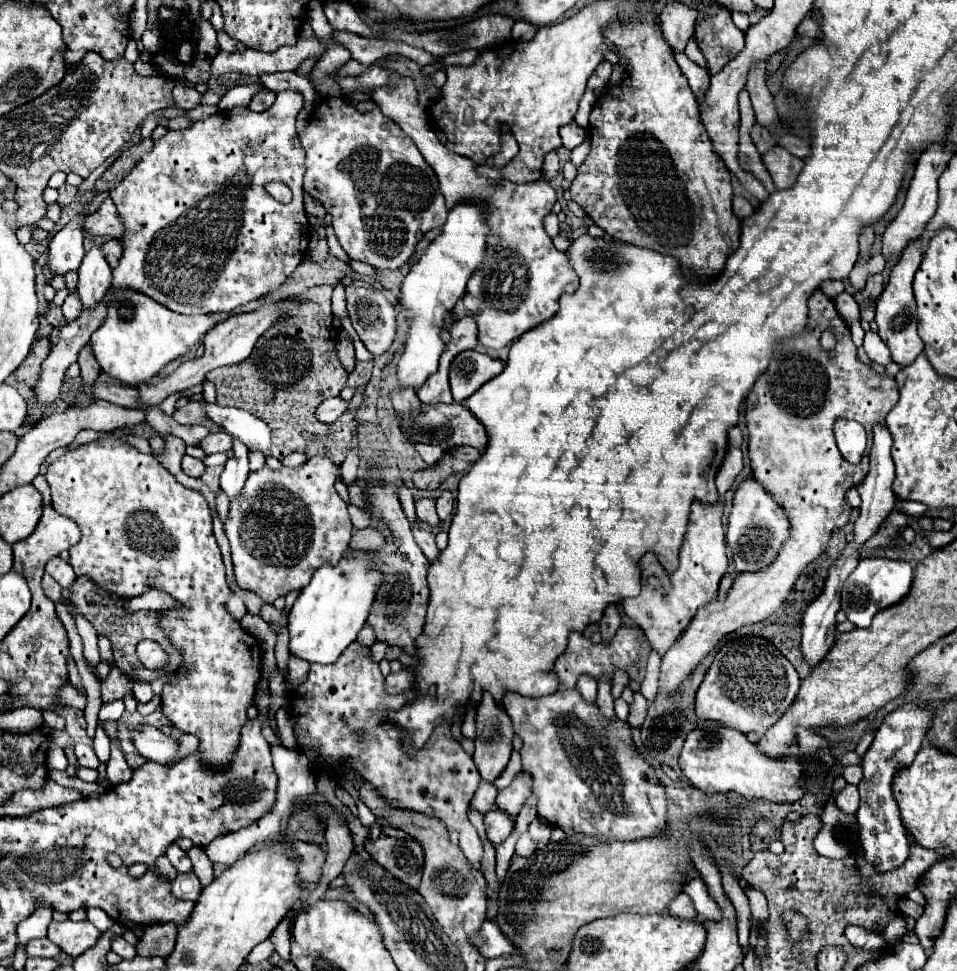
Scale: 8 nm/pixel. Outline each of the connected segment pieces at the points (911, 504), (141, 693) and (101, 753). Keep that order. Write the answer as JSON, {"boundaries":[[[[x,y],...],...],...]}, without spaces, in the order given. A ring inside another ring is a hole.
{"boundaries":[[[[904,501],[900,505],[900,511],[904,511],[906,515],[924,515],[926,509],[928,507],[924,503],[918,503],[918,501]]],[[[134,681],[134,689],[132,689],[132,693],[134,693],[134,697],[136,697],[138,703],[148,703],[148,701],[154,697],[152,687],[150,687],[148,681]]],[[[98,725],[98,729],[96,729],[94,751],[96,751],[96,755],[98,755],[98,759],[100,759],[102,763],[106,763],[106,761],[108,761],[108,757],[110,757],[110,743],[108,743],[108,737],[106,737],[106,733],[104,733],[102,725]]]]}

